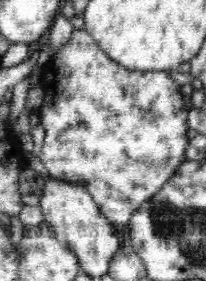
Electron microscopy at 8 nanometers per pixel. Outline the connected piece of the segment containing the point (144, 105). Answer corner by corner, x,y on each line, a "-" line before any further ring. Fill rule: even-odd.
74,29
70,40
49,58
40,74
39,86
45,92
37,111
45,130
43,146
38,153
40,160
55,180
84,186
102,216
122,235
127,233
134,210
162,190
178,166
186,161
190,108
184,103
181,86
169,73
130,70
120,66
102,51
86,29

